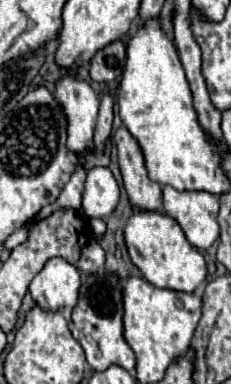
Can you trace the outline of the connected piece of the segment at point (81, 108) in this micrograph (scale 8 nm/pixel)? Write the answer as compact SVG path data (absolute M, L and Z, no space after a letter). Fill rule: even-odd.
M66 76L56 84L56 100L64 108L68 122L68 150L74 154L90 152L100 104L96 92L86 82Z

